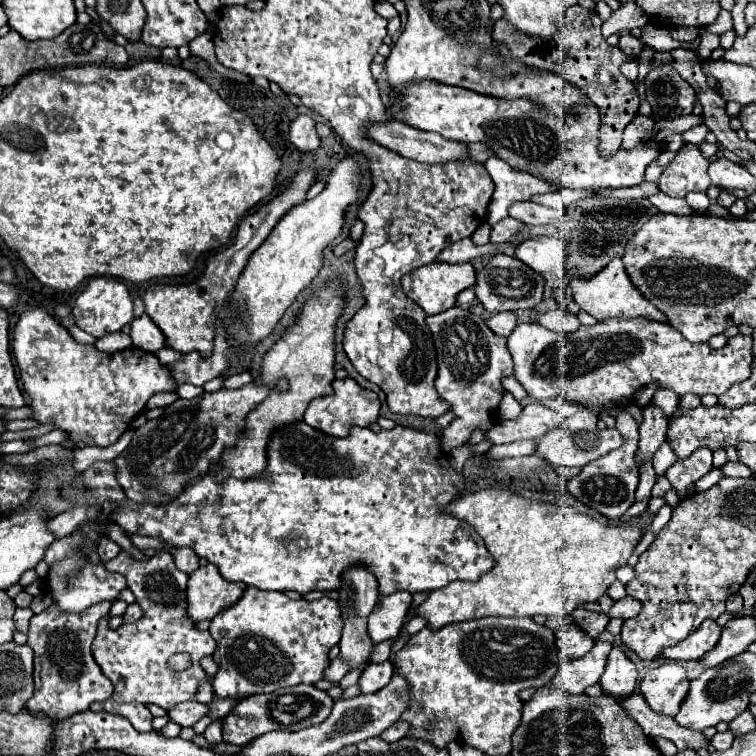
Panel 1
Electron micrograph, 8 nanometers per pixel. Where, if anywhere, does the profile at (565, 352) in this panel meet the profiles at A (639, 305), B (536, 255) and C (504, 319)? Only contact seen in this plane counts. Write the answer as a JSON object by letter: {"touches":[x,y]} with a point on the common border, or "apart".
{"A":{"touches":[633,318]},"B":"apart","C":{"touches":[511,331]}}

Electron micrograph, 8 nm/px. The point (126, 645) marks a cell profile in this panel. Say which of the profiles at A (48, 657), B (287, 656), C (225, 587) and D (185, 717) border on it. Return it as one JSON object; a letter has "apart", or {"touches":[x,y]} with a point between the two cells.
{"A":{"touches":[99,665]},"B":{"touches":[214,640]},"C":{"touches":[187,602]},"D":{"touches":[180,702]}}

